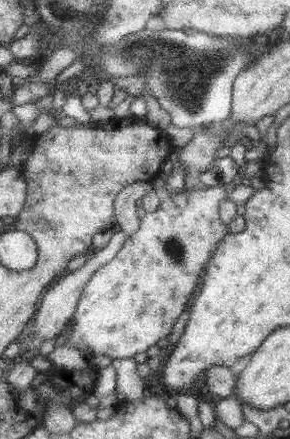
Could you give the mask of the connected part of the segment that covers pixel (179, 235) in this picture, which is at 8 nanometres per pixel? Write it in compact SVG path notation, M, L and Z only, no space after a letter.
M224 186L183 189L175 195L162 196L158 211L143 215L139 229L125 240L117 256L92 274L79 296L67 345L79 349L87 358L105 355L112 360L127 359L146 352L151 345L168 337L197 286L201 272L217 249L217 244L228 233L219 215L219 205L226 197L228 193Z

